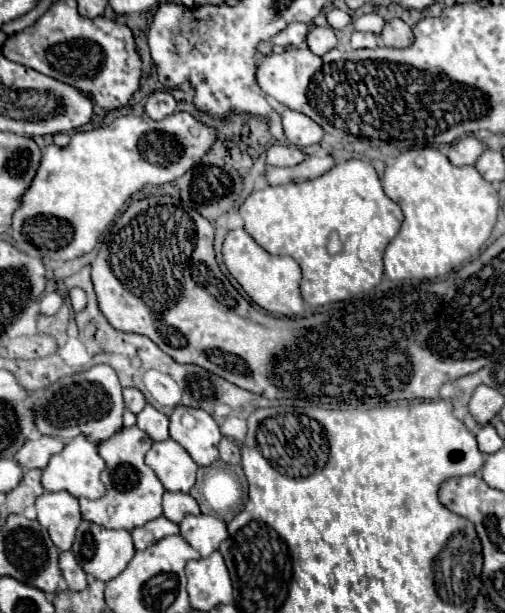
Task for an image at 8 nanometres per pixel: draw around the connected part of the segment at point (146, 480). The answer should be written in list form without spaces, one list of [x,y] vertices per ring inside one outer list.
[[[122,427],[110,439],[98,443],[98,453],[106,461],[106,469],[102,471],[102,483],[106,493],[92,501],[80,497],[80,513],[86,521],[102,525],[106,529],[126,529],[132,531],[134,527],[142,527],[144,523],[162,515],[162,493],[164,485],[156,477],[156,473],[144,463],[144,455],[148,453],[152,439],[134,427]]]

